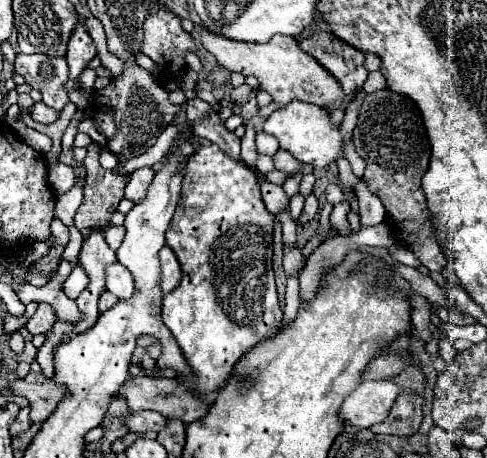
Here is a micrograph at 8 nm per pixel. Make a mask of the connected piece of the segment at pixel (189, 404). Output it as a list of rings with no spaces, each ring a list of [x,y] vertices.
[[[127,376],[123,388],[119,388],[119,396],[123,396],[129,404],[129,410],[155,410],[165,418],[181,418],[185,424],[191,424],[207,414],[207,404],[199,402],[191,392],[187,392],[175,378],[153,378],[153,376]]]

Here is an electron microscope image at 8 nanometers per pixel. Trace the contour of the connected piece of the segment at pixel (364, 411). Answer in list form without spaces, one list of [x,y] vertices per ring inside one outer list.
[[[363,380],[343,402],[341,418],[357,428],[383,422],[403,388],[393,380]]]

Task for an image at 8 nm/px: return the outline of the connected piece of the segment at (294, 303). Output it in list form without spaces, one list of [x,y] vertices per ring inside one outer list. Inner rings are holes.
[[[293,274],[289,276],[287,280],[287,298],[285,298],[285,316],[283,316],[283,326],[289,324],[295,316],[297,316],[297,310],[299,310],[299,274]]]

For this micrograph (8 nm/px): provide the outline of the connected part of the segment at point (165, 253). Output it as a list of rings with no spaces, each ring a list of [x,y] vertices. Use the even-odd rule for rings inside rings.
[[[163,246],[159,250],[159,260],[161,260],[161,280],[159,280],[159,288],[163,294],[171,292],[177,288],[177,284],[181,282],[181,266],[173,254],[173,250],[169,246]]]

